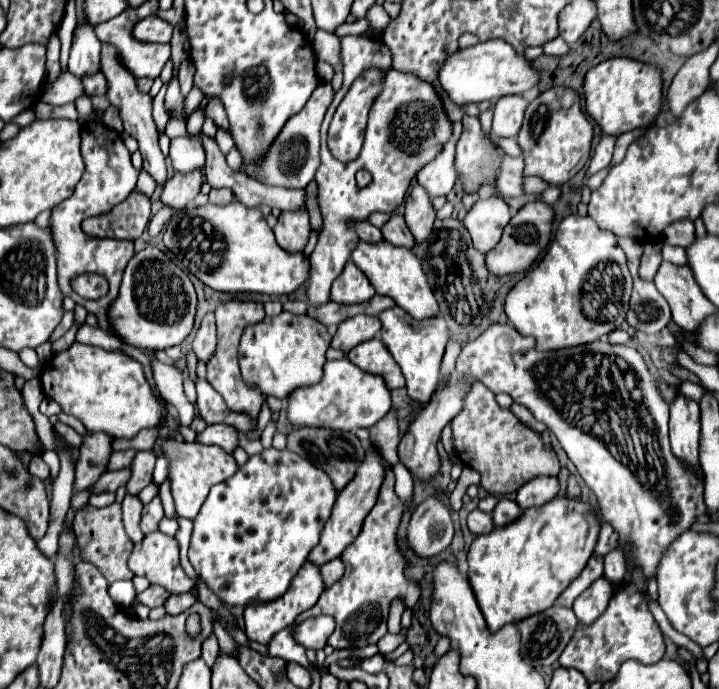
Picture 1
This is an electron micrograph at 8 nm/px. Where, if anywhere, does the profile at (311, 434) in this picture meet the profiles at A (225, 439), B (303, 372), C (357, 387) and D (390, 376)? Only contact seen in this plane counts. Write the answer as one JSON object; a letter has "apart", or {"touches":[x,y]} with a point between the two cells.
{"A":"apart","B":"apart","C":{"touches":[325,427]},"D":"apart"}

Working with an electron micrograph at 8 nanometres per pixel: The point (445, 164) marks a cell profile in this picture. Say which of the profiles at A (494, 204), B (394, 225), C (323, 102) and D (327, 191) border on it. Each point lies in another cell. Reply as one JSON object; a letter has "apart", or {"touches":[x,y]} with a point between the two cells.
{"A":"apart","B":"apart","C":"apart","D":{"touches":[433,159]}}

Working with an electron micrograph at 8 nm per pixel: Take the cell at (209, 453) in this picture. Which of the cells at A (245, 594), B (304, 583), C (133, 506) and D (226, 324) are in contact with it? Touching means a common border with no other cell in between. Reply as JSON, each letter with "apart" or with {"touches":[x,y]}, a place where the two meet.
{"A":{"touches":[209,491]},"B":"apart","C":"apart","D":"apart"}

